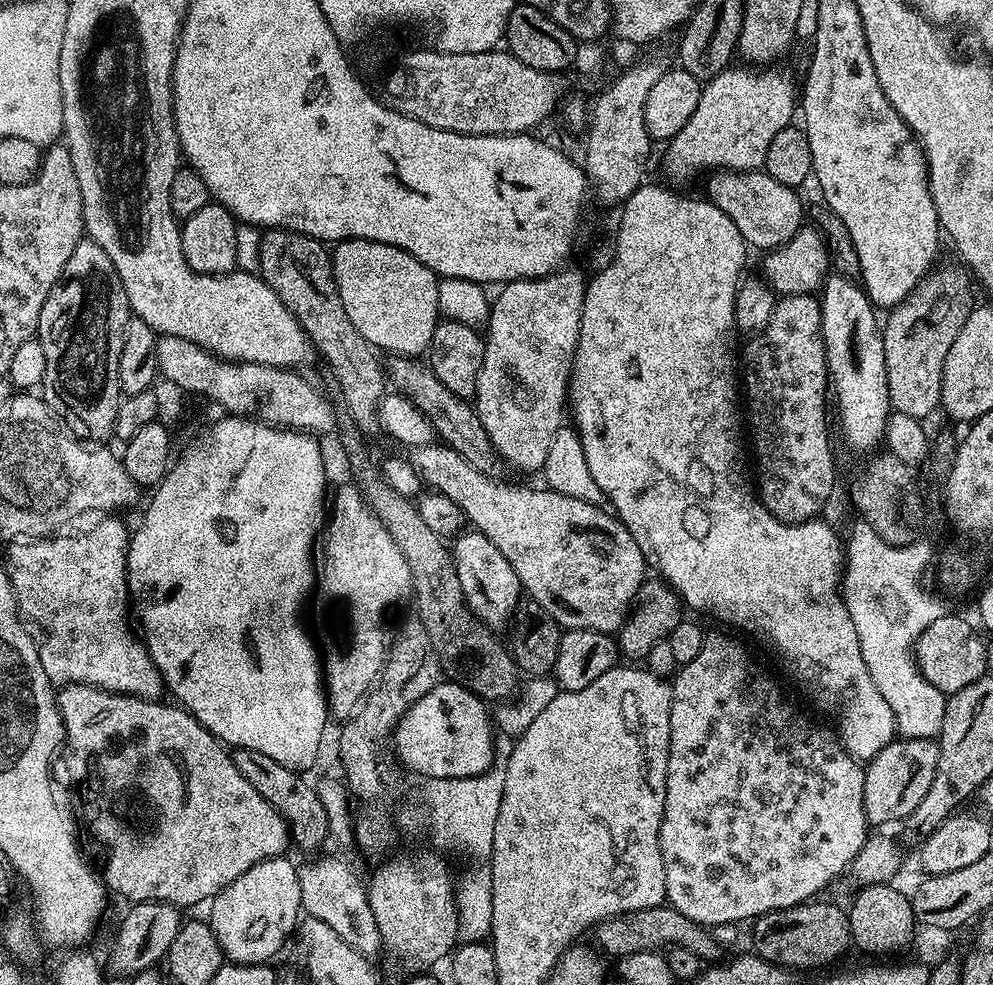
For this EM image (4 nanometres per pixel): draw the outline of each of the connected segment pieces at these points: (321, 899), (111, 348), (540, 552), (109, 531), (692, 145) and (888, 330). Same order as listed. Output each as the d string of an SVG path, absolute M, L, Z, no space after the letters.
M324 856L321 860L312 860L309 864L300 864L300 907L313 920L326 922L330 930L342 938L354 950L363 956L376 958L381 955L382 943L378 922L374 918L374 910L370 910L368 889L365 881L344 860L335 860L332 856Z
M91 238L81 239L50 290L36 327L46 358L42 399L77 437L104 442L113 435L122 399L118 358L129 319L126 290L114 262Z
M443 442L423 444L420 448L411 449L410 455L410 463L427 487L458 502L467 523L490 538L498 550L502 550L520 578L521 589L531 599L538 601L542 610L560 623L561 629L592 628L595 632L619 633L630 615L636 595L640 593L640 585L646 579L646 561L642 550L619 516L600 504L555 492L548 486L523 488L520 484L503 484L503 479L474 470L474 466L470 466L462 454Z
M112 514L105 515L89 532L81 536L64 536L56 534L51 538L36 538L31 542L16 542L7 549L8 577L12 583L12 589L16 591L16 611L20 613L20 619L28 636L36 644L38 658L42 658L42 670L52 680L53 685L63 686L66 684L89 684L95 688L101 688L103 692L120 692L123 696L137 696L143 700L160 700L165 695L166 689L160 672L154 666L148 649L144 647L144 641L139 635L132 633L128 625L127 616L130 616L130 597L128 595L128 541L130 539L130 528L127 528L117 517Z
M729 66L723 72L719 72L713 80L707 81L701 87L700 97L698 98L698 106L694 106L694 114L690 114L690 118L686 122L686 126L682 126L682 130L678 130L678 134L667 141L668 148L668 168L676 176L688 176L695 168L708 168L707 170L731 170L733 172L751 172L753 170L763 169L766 162L766 150L770 150L770 142L774 142L774 134L778 134L778 130L789 127L793 123L792 115L798 112L798 84L792 81L792 76L782 69L776 68L780 66L744 66L748 68L736 68L737 66Z
M963 267L939 268L929 272L901 304L891 309L887 313L888 321L885 319L882 324L889 405L895 411L910 414L918 421L923 421L924 416L940 408L942 370L946 362L946 354L950 354L950 346L954 346L954 338L958 338L958 330L966 326L966 318L974 307L972 301L974 284L969 273Z

